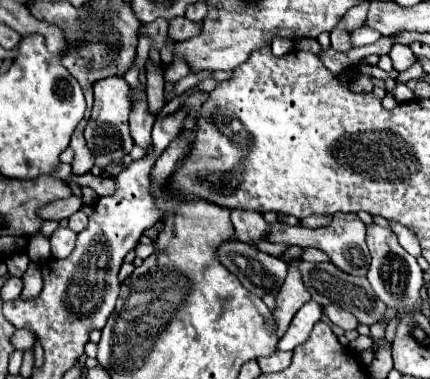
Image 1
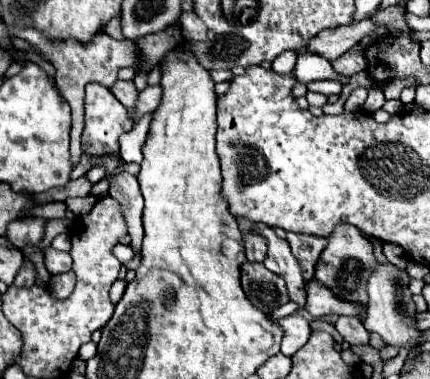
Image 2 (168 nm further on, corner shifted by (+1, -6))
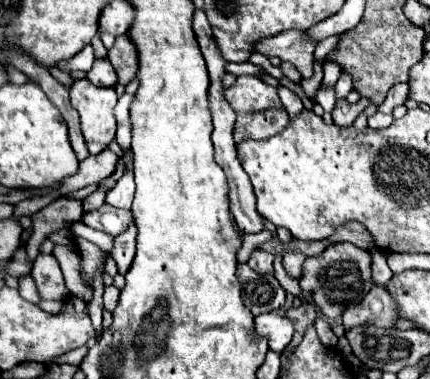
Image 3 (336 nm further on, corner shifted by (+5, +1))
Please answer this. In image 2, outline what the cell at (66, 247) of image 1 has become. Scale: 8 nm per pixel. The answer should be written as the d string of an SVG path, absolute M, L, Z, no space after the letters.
M48 247L48 249L44 249L44 265L50 275L60 275L60 273L66 273L72 269L72 257L70 257L70 253L54 251L52 247Z

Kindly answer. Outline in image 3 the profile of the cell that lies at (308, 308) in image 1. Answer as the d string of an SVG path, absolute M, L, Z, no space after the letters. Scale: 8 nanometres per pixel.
M266 312L254 318L254 330L258 336L268 336L270 350L282 352L294 334L294 322L276 312Z

